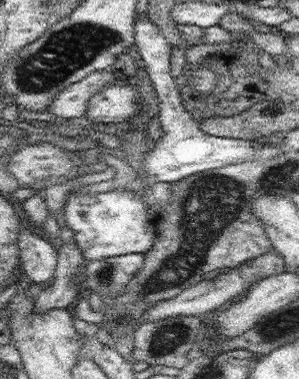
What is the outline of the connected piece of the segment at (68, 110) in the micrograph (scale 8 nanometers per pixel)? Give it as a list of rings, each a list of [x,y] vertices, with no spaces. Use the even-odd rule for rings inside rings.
[[[108,69],[93,72],[82,81],[77,81],[61,91],[47,111],[62,119],[80,118],[85,115],[89,101],[95,93],[99,93],[105,86],[111,86],[113,82],[115,75]]]

